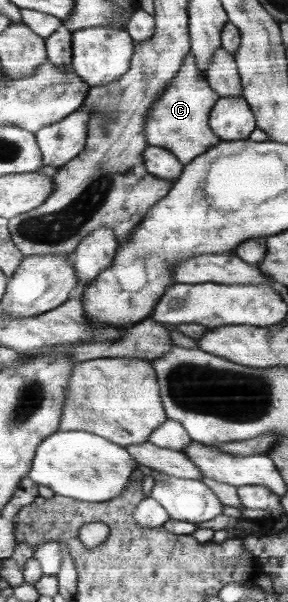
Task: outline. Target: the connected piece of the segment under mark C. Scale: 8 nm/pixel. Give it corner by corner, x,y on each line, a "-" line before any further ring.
188,54
185,64
166,88
162,98
151,106
146,120
147,142
171,151
179,161
187,164
206,153
222,139
211,129
210,112
217,104
220,94
207,82
206,76
198,68
192,54

